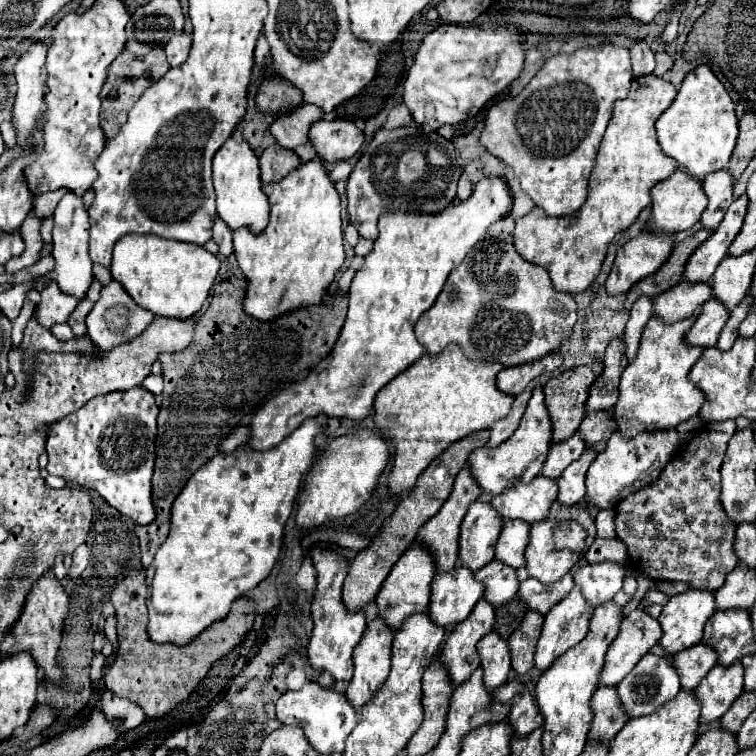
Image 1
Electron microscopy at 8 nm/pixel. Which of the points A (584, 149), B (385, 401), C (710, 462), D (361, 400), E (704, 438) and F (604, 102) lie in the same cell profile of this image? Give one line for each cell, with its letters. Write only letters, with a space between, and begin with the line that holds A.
A F
B
C E
D

